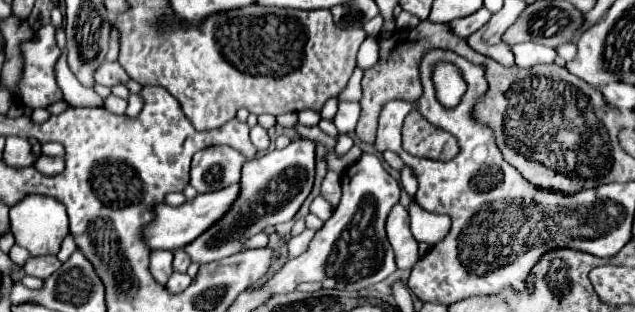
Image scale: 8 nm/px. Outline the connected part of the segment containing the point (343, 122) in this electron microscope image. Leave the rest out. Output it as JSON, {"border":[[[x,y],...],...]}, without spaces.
{"border":[[[341,102],[339,110],[333,118],[339,132],[355,132],[355,124],[359,120],[359,102]]]}

